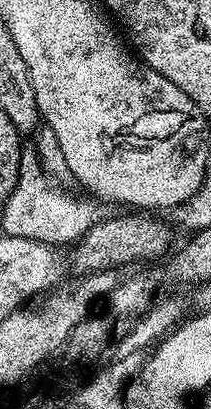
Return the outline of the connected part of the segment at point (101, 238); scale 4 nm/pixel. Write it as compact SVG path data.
M149 213L125 214L129 215L117 215L114 219L102 218L86 235L76 240L77 252L74 253L73 259L77 262L78 272L113 271L118 269L117 267L127 266L128 263L141 263L144 259L157 261L174 246L174 228L168 222L165 224L161 219L152 219L149 216L152 214Z

